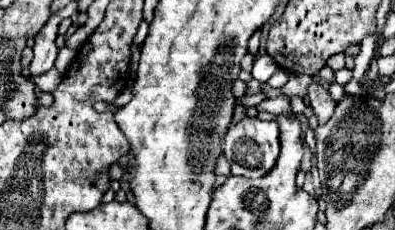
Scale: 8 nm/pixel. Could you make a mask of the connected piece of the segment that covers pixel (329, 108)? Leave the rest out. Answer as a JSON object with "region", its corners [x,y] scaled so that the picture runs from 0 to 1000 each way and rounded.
{"region":[[[790,352],[780,370],[780,430],[785,430],[785,465],[790,483],[805,500],[805,526],[810,543],[825,535],[841,491],[846,491],[846,465],[851,465],[851,439],[835,422],[830,387],[820,370],[810,370],[805,352]]]}

